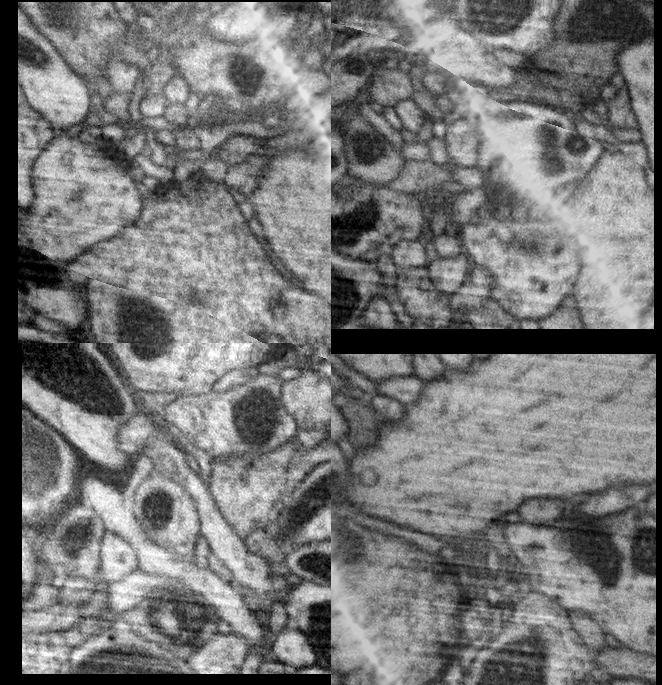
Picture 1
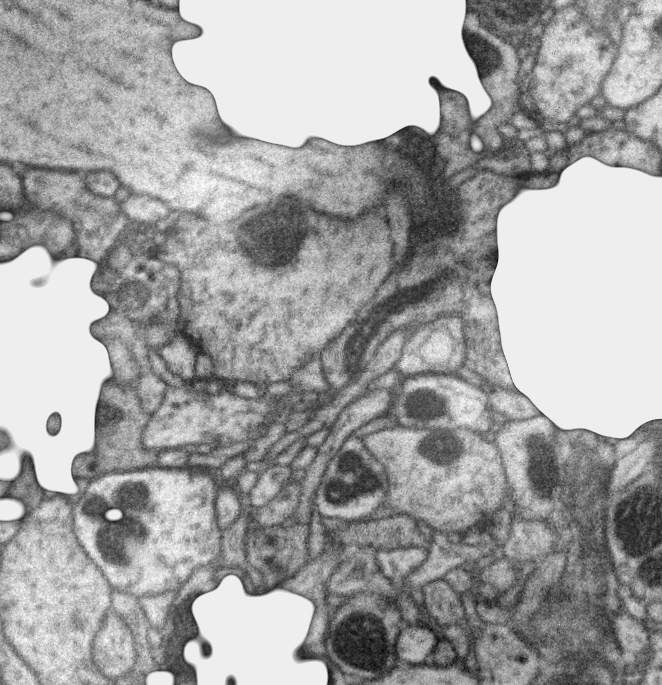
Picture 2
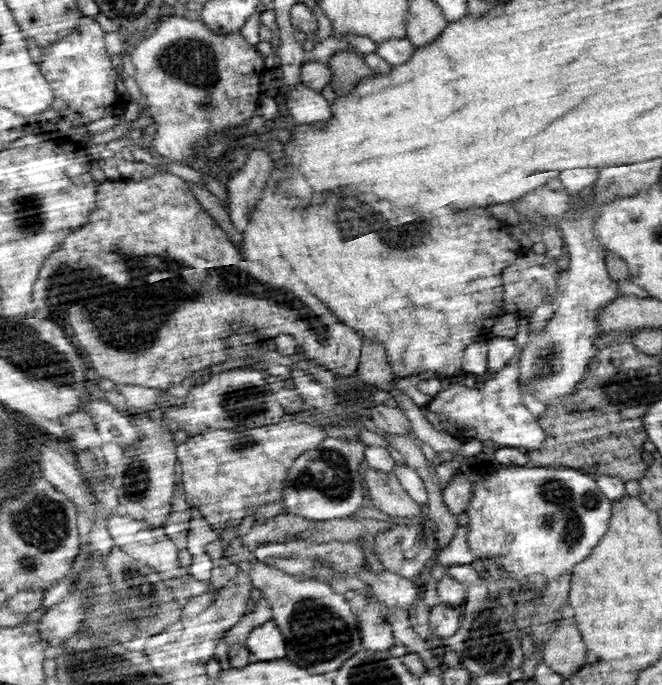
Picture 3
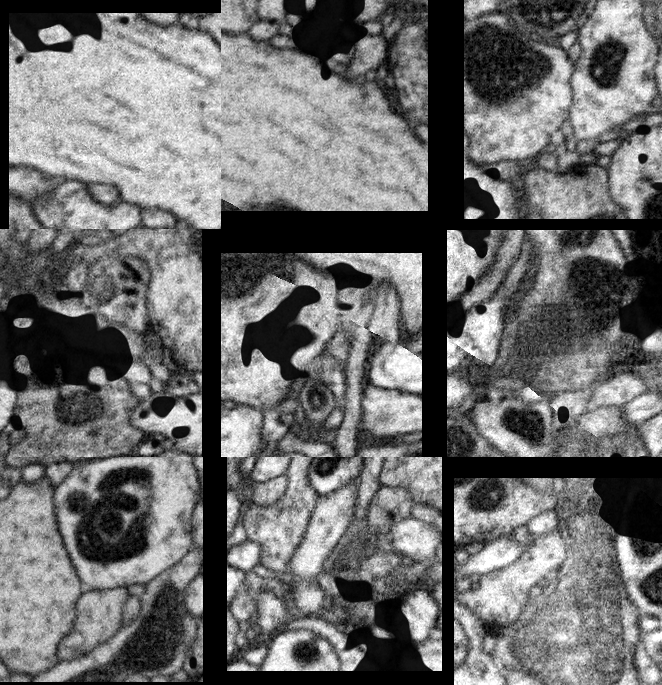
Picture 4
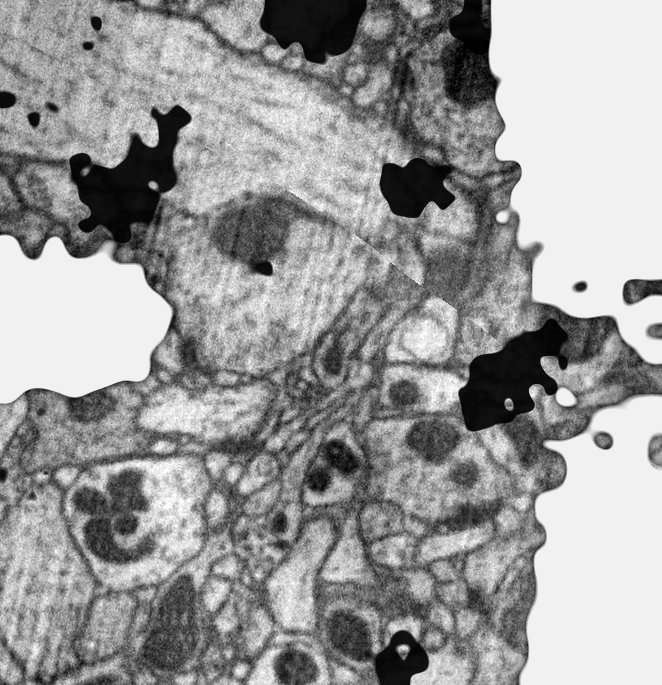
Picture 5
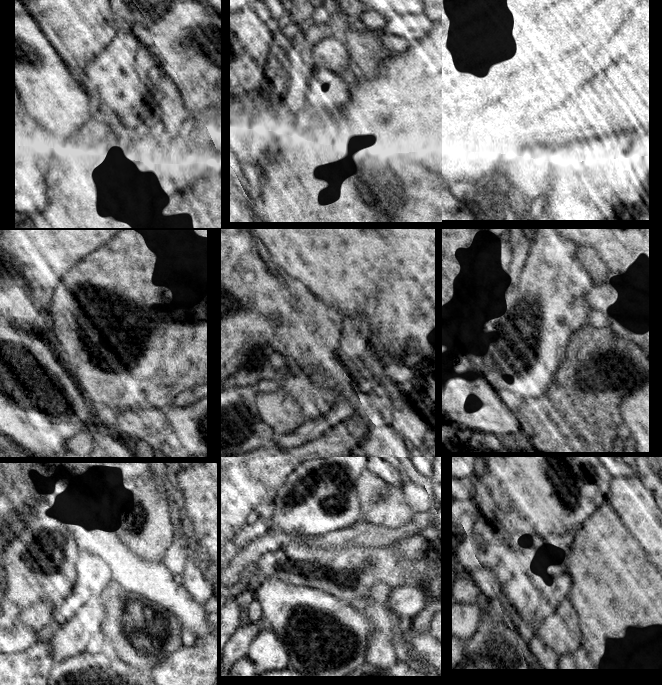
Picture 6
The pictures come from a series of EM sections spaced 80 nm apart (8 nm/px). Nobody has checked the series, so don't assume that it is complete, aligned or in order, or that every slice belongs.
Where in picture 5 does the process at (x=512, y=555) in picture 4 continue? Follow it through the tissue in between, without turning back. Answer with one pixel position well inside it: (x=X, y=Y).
(x=434, y=547)

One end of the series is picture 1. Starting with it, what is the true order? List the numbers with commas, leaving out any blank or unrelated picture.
1, 6, 3, 2, 5, 4

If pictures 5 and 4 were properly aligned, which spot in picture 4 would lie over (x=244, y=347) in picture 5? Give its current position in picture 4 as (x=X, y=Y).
(x=228, y=374)

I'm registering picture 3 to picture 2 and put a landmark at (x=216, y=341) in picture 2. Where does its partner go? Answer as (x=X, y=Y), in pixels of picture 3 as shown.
(x=462, y=337)

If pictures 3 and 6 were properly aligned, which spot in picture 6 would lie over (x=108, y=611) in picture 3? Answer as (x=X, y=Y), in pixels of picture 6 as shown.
(x=104, y=636)

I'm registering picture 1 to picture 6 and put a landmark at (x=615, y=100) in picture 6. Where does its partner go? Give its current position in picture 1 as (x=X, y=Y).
(x=622, y=461)

